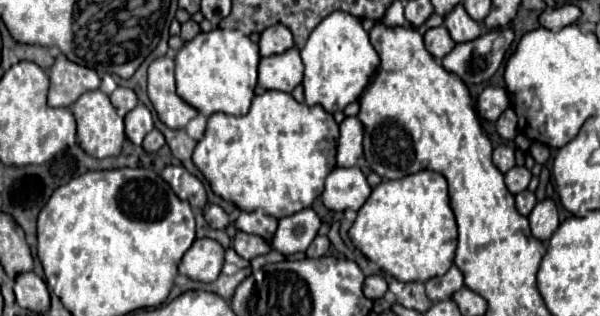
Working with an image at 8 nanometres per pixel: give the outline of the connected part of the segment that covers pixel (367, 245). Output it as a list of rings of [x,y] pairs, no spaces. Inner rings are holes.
[[[421,170],[399,180],[383,180],[373,188],[367,202],[359,208],[357,218],[349,230],[351,242],[383,272],[391,274],[399,282],[427,282],[429,278],[445,274],[453,264],[457,248],[457,224],[449,206],[449,190],[443,174],[433,170]]]

